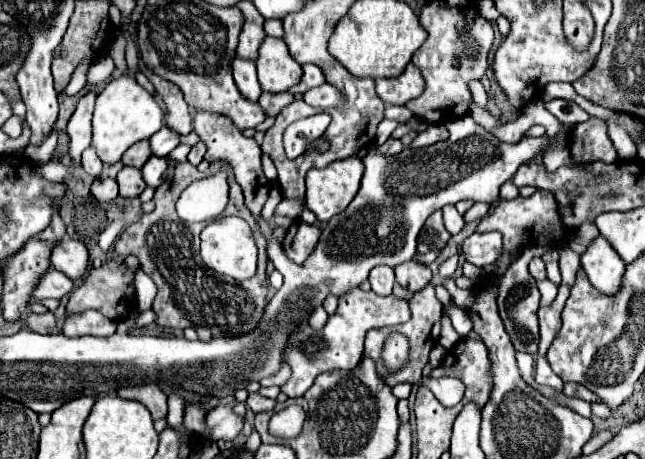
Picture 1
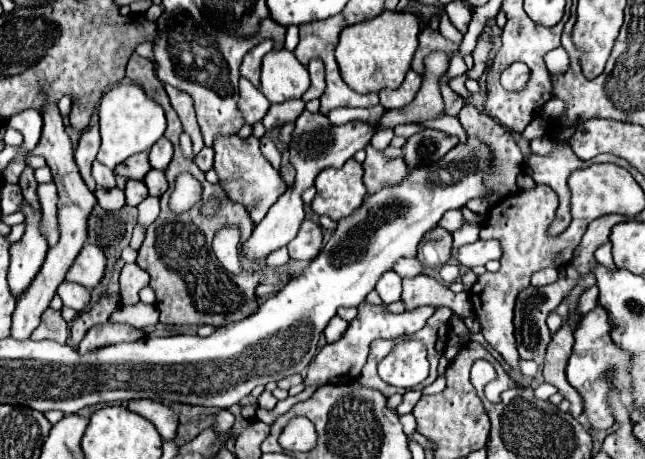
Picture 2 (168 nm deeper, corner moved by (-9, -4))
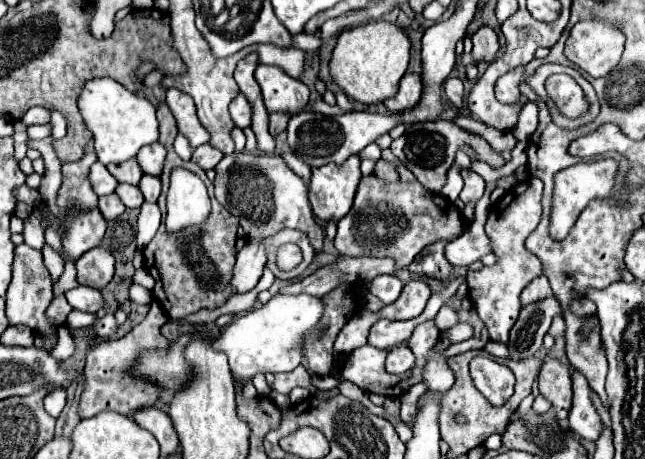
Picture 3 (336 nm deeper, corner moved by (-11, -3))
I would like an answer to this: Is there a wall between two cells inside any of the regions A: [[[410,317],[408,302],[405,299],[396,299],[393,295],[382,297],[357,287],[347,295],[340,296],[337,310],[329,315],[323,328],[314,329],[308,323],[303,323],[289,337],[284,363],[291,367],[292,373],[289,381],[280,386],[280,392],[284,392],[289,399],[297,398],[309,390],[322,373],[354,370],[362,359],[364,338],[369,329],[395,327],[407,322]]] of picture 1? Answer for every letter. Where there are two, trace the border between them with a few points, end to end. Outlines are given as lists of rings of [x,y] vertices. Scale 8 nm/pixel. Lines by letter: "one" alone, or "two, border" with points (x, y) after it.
A: one

